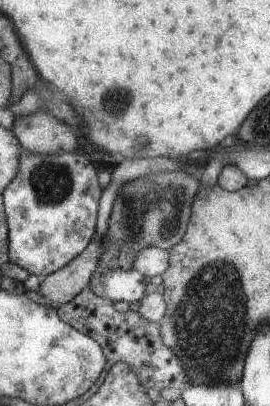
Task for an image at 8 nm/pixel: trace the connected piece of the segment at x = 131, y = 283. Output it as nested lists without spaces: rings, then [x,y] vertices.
[[[111,268],[105,272],[95,272],[87,287],[89,292],[93,292],[103,300],[109,300],[114,304],[119,301],[130,304],[139,302],[145,296],[145,282],[139,272],[123,268]]]

